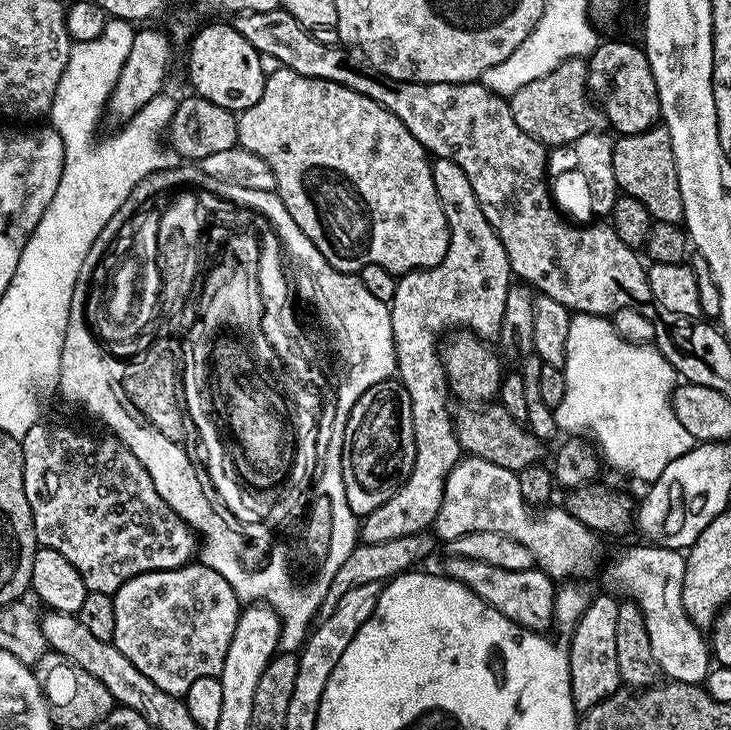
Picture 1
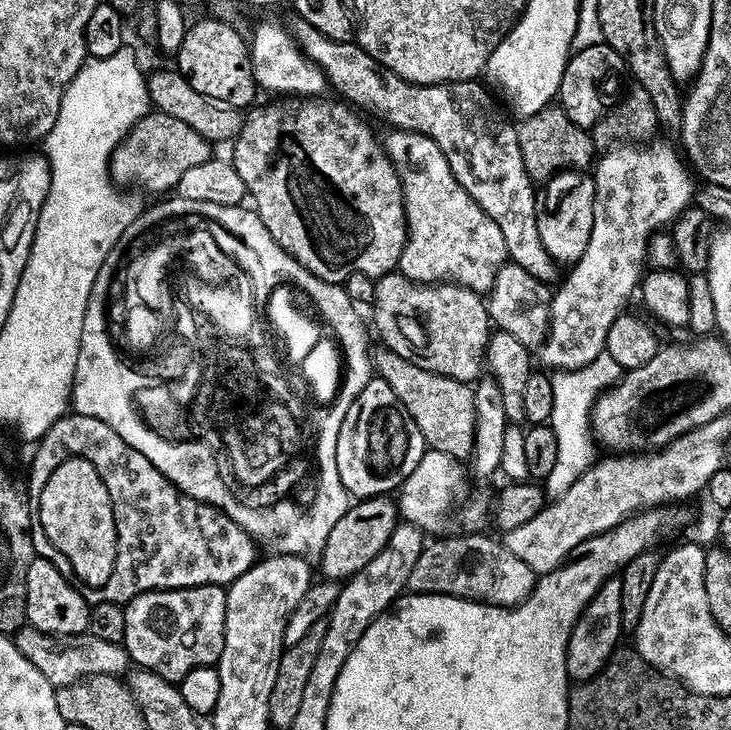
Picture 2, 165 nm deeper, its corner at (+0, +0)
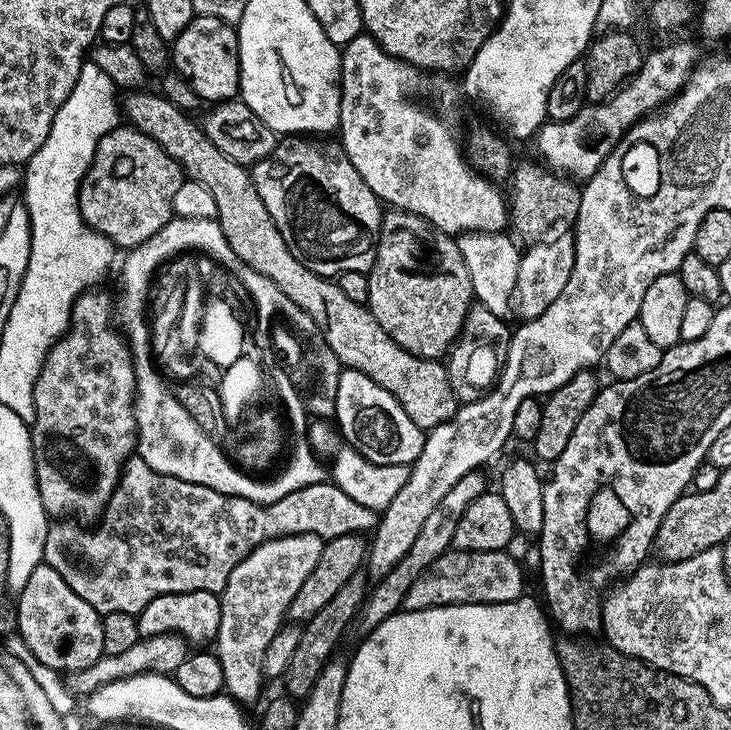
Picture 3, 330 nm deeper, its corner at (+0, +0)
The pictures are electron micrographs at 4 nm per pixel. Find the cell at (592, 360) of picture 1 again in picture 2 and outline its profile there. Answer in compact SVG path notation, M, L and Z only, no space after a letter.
M607 355L594 358L594 362L590 362L587 368L583 369L582 376L585 381L575 380L572 377L575 375L568 370L556 370L551 373L554 386L554 414L550 426L554 430L554 438L558 438L558 462L554 462L554 470L550 470L547 480L543 481L542 487L545 493L553 497L566 494L566 490L570 490L574 482L578 482L581 474L592 467L598 456L590 423L592 408L596 404L596 399L603 392L607 392L621 375L622 370L618 362L614 362L614 358Z

